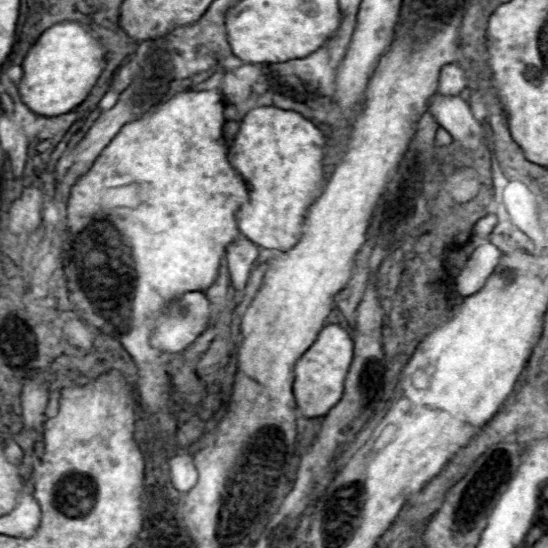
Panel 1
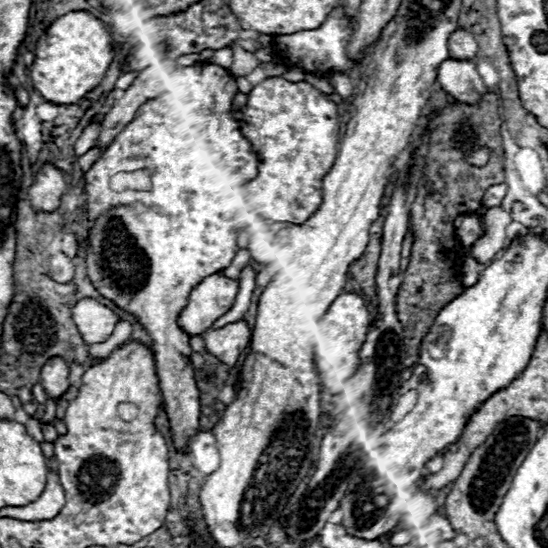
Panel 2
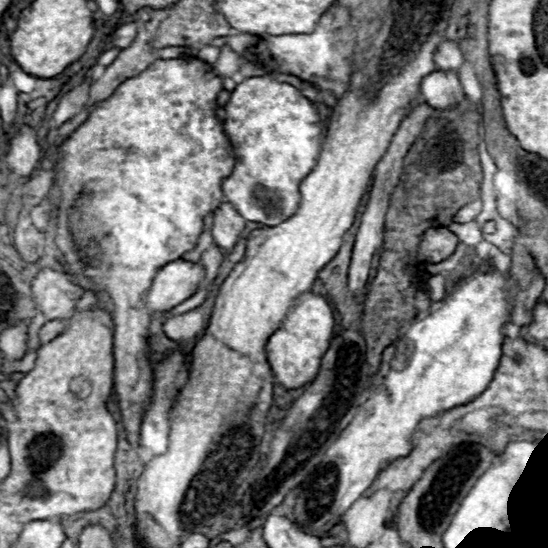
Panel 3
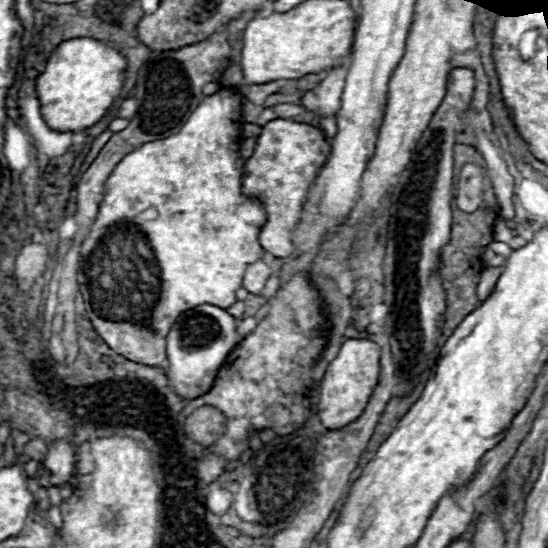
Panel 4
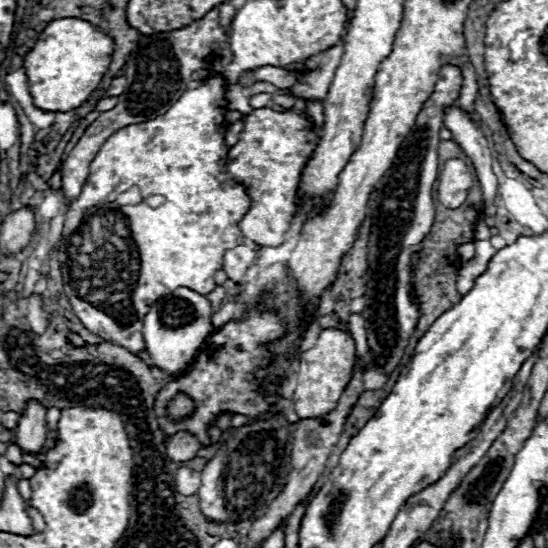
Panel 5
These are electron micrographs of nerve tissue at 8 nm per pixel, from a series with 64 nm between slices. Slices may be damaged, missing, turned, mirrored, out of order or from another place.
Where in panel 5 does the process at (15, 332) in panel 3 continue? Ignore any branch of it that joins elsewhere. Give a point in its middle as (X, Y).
(31, 432)

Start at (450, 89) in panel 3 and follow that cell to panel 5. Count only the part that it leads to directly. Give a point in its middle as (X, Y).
(466, 133)

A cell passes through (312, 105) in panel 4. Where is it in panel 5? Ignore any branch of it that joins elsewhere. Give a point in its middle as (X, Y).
(314, 86)

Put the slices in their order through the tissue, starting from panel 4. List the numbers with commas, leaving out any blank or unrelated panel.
4, 5, 1, 2, 3

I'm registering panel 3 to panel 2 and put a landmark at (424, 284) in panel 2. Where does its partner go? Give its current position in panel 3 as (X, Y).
(391, 296)

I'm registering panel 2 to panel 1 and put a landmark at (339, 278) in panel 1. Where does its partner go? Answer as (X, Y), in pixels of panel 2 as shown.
(352, 248)

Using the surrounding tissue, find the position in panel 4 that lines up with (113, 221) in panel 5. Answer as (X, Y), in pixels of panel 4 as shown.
(132, 240)

